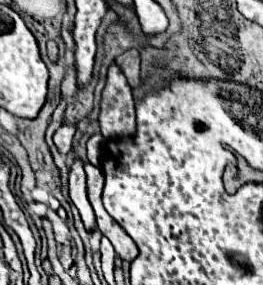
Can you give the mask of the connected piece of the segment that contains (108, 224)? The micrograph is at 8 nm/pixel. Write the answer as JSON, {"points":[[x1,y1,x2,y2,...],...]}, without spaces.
{"points":[[93,199,95,203,95,215,97,215,97,229,111,241,111,245,115,247,115,253,125,259,125,261,133,261,137,257,137,245,135,241,111,219,111,215,103,209,101,199]]}

